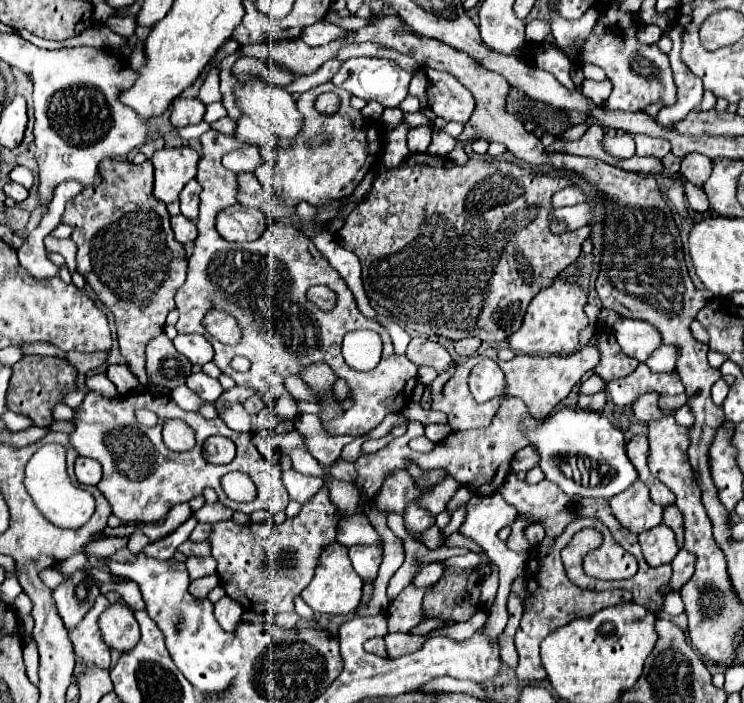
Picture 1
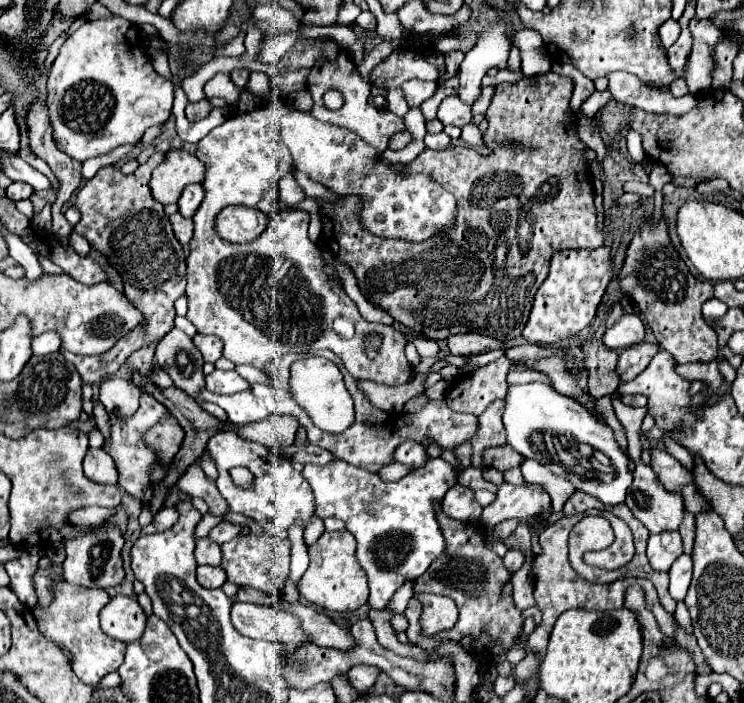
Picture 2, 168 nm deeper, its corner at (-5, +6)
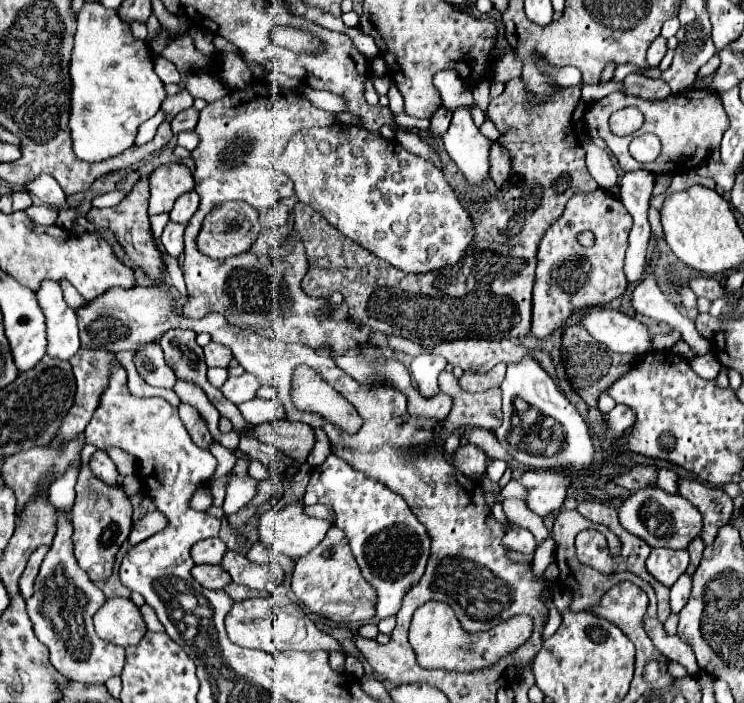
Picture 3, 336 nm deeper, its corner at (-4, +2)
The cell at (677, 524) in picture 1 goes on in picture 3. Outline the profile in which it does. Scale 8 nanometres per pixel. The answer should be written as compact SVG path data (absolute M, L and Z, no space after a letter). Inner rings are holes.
M698 538L698 540L692 540L692 544L688 546L688 552L690 552L690 566L688 566L688 574L692 576L694 572L696 572L696 568L698 568L698 564L700 564L700 558L702 558L702 552L704 552L704 548L706 548L706 544Z

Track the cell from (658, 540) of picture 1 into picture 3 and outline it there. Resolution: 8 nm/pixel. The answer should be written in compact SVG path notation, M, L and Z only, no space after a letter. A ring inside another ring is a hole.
M654 548L646 560L646 570L666 588L670 588L680 574L688 568L688 552L686 550L670 550L670 548Z

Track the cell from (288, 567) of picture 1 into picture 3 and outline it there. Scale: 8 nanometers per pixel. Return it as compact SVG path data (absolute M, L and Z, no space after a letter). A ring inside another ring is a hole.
M232 550L226 552L222 564L220 564L230 576L232 582L254 588L254 590L270 590L270 586L282 584L282 568L276 562L270 562L268 566L252 564L246 556L236 554Z

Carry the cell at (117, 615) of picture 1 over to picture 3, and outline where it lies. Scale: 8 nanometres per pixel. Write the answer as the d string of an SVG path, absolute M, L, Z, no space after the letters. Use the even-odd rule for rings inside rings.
M110 598L94 616L96 634L118 646L132 646L146 634L140 608L128 598Z

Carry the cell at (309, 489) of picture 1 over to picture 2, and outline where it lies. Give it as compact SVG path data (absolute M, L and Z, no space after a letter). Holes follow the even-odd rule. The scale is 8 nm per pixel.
M443 458L409 472L399 482L383 482L377 474L355 468L343 460L331 464L305 464L303 476L315 496L319 518L339 518L357 540L357 560L369 578L369 606L383 608L395 590L407 580L419 578L431 562L445 552L445 538L437 522L435 506L457 482L455 472Z

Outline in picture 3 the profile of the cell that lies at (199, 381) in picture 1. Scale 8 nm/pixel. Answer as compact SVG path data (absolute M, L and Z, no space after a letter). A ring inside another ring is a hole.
M244 372L238 378L228 378L226 384L220 388L224 392L224 396L234 402L234 404L242 404L246 400L252 400L256 396L260 388L260 380L256 376L252 376L250 372Z

